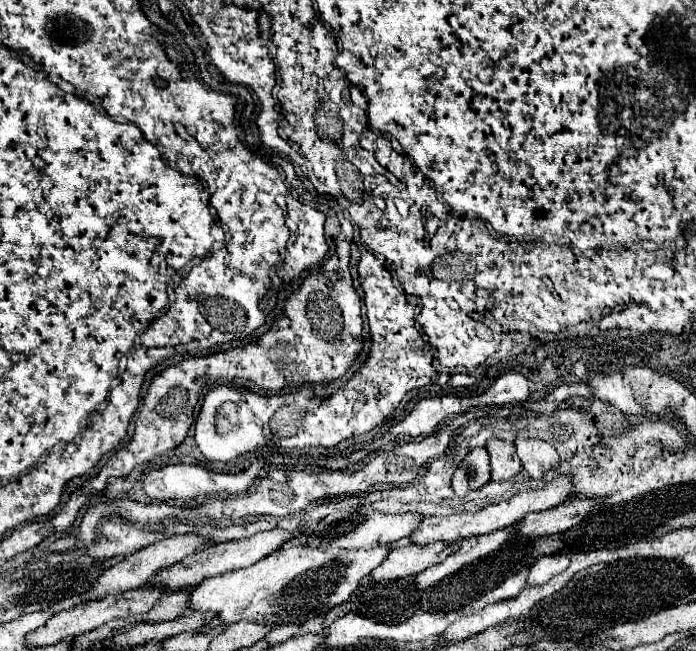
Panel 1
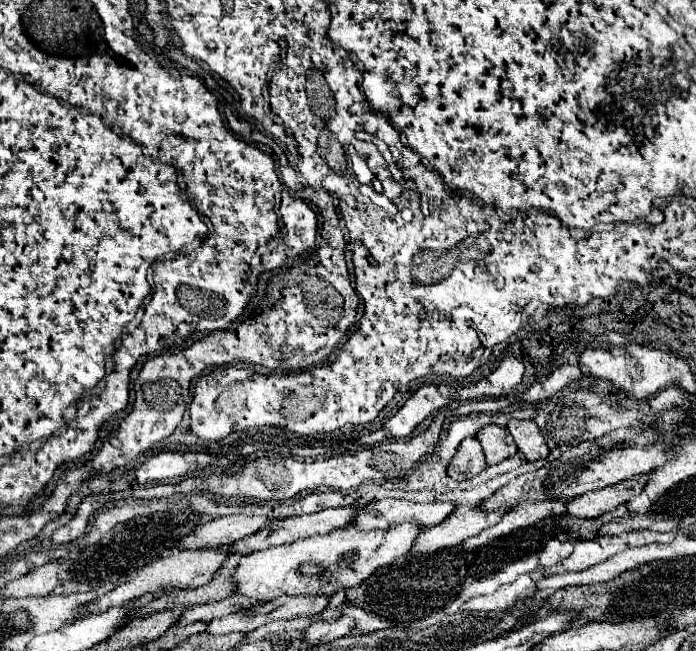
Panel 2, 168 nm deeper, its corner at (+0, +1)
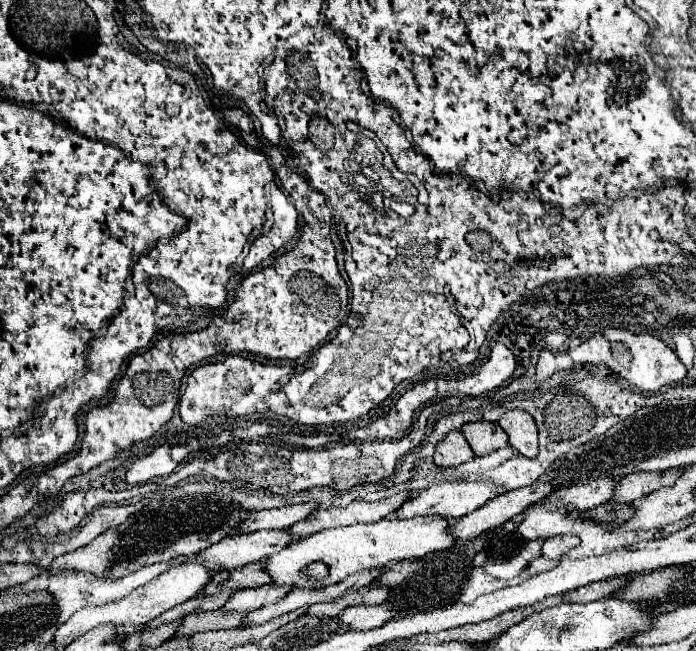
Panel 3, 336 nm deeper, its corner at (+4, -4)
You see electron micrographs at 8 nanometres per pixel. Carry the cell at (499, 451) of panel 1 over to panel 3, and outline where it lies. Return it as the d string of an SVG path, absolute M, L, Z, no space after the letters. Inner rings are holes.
M473 421L461 427L467 443L475 455L487 455L503 445L507 445L507 435L499 423L493 421Z

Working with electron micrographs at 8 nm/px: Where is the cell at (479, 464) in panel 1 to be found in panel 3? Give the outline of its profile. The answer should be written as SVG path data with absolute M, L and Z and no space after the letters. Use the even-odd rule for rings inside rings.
M451 431L435 445L435 463L439 467L455 467L473 459L473 451L461 431Z

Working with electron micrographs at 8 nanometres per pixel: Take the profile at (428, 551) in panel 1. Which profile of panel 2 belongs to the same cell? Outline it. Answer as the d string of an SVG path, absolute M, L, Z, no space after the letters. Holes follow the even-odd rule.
M461 506L449 518L445 518L445 522L433 528L425 528L417 536L417 542L413 542L413 550L409 552L409 556L425 556L459 546L463 540L477 536L485 528L493 526L505 512L507 508L501 508L497 512L479 512L471 506Z

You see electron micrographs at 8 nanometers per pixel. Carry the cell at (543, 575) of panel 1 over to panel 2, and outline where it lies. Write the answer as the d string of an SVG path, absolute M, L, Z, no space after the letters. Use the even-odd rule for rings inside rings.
M551 538L551 540L545 544L543 552L539 554L539 566L541 566L541 568L551 568L551 566L555 566L557 562L569 558L571 552L573 552L573 544L571 544L569 540Z

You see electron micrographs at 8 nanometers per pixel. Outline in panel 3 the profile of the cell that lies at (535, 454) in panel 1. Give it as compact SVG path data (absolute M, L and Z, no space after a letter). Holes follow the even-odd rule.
M507 411L501 419L499 425L505 429L509 435L509 443L525 457L535 457L537 455L537 425L535 419L527 411Z

